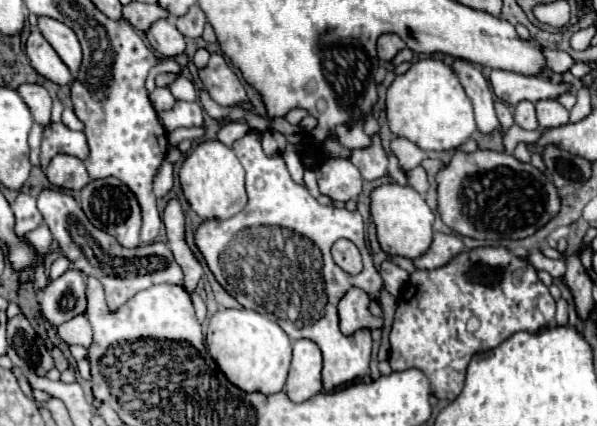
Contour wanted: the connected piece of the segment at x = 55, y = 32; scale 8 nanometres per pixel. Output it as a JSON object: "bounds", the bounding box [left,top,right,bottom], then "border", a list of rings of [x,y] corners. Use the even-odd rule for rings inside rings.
{"bounds":[38,17,82,77],"border":[[[40,17],[38,27],[40,27],[42,35],[46,35],[46,39],[50,39],[50,45],[54,47],[54,51],[58,51],[58,57],[66,63],[66,67],[70,67],[72,77],[76,77],[80,61],[82,61],[82,49],[80,49],[80,43],[78,43],[74,31],[70,27],[66,27],[64,23],[50,19],[50,17]]]}

